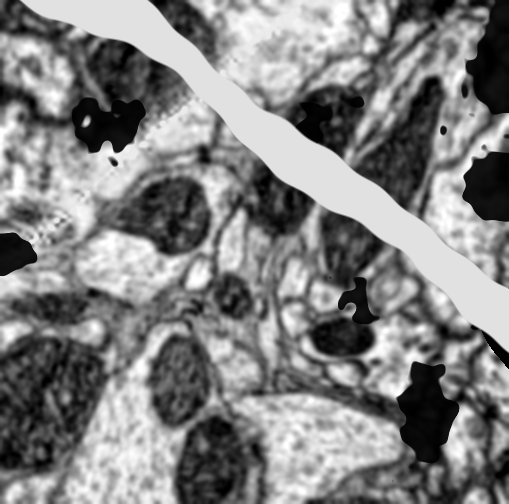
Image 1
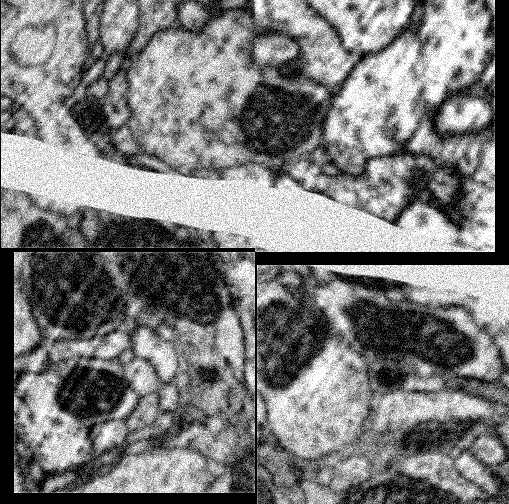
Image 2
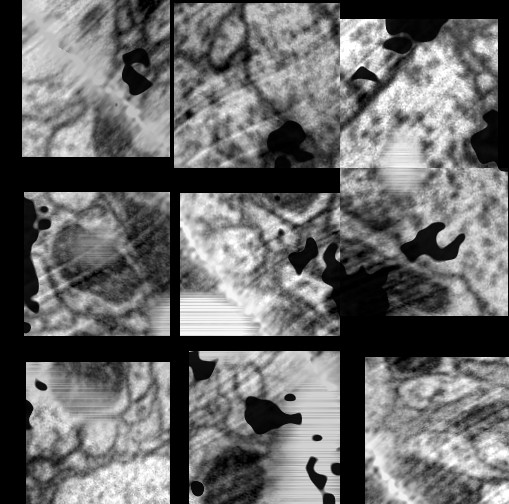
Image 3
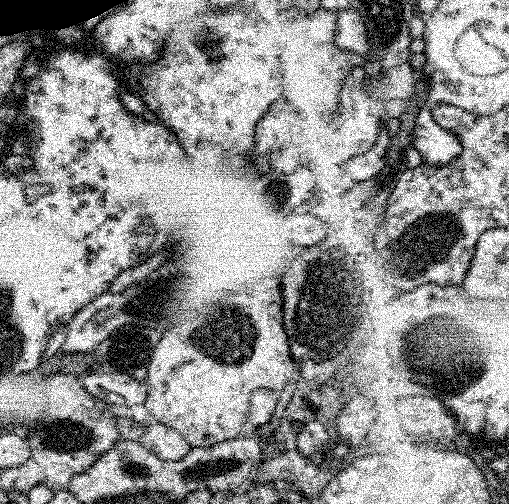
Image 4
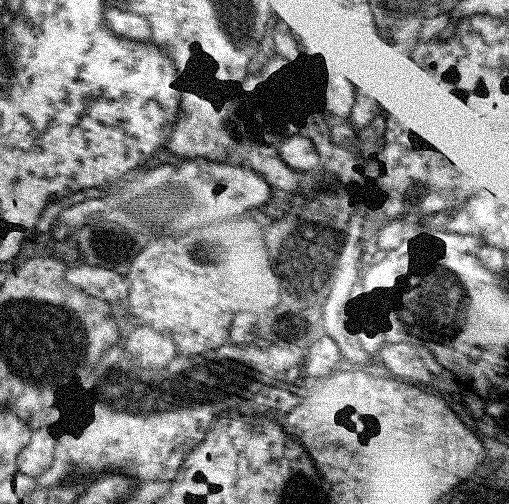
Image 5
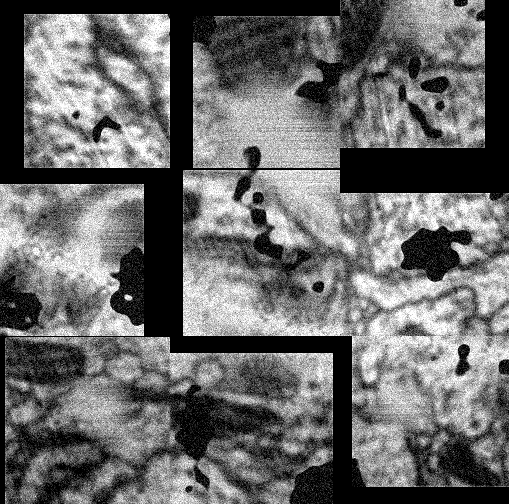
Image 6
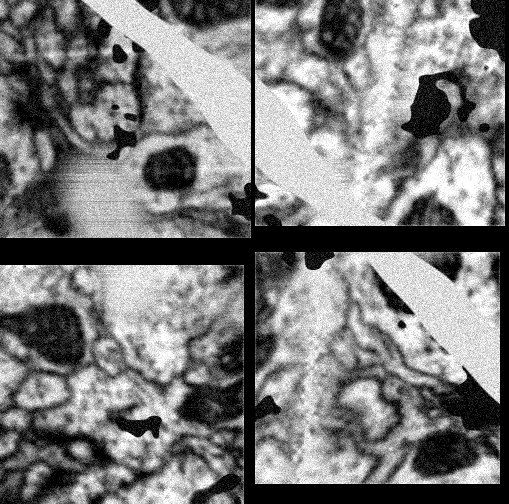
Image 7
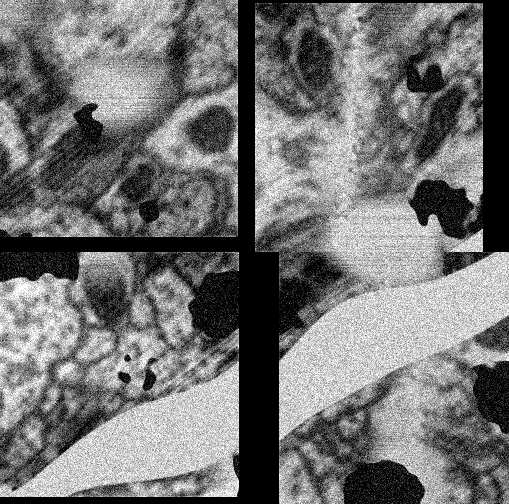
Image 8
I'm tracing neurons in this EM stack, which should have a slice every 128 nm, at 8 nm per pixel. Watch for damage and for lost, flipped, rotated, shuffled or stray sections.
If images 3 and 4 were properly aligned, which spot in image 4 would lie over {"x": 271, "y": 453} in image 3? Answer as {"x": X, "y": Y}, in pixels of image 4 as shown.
{"x": 247, "y": 468}

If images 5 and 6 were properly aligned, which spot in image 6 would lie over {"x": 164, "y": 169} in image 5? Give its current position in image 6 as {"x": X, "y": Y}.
{"x": 119, "y": 193}

